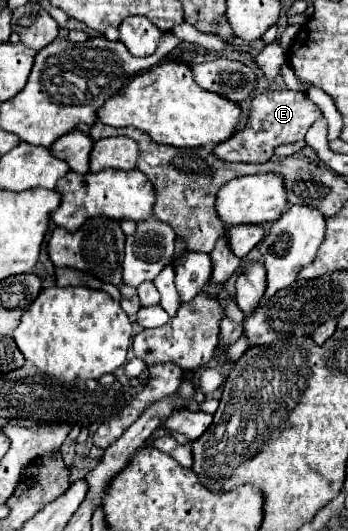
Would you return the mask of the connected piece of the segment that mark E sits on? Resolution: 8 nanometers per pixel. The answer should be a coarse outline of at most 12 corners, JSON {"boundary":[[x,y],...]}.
{"boundary":[[266,91],[250,121],[214,147],[220,161],[266,163],[322,117],[304,91]]}

